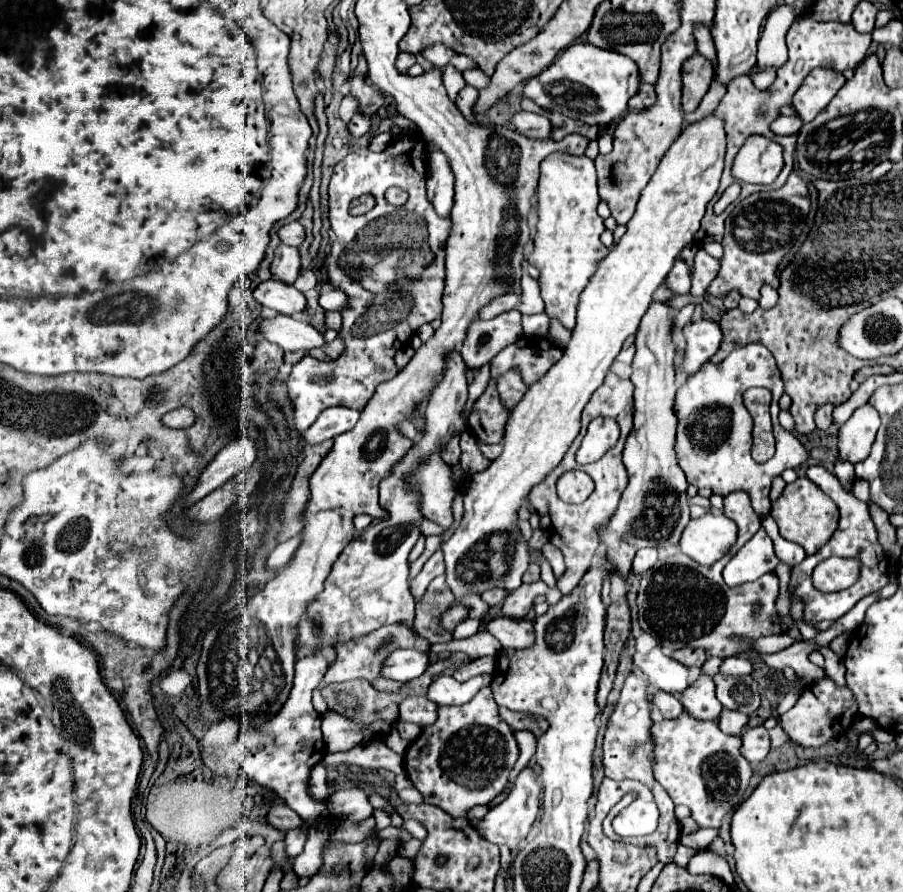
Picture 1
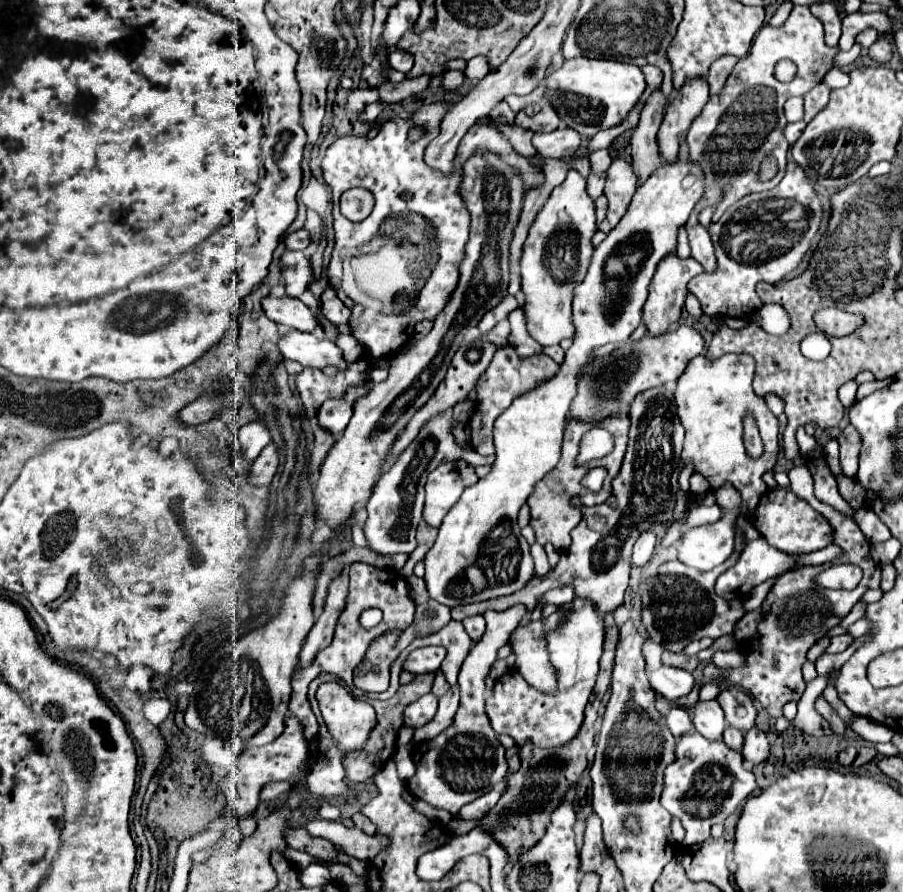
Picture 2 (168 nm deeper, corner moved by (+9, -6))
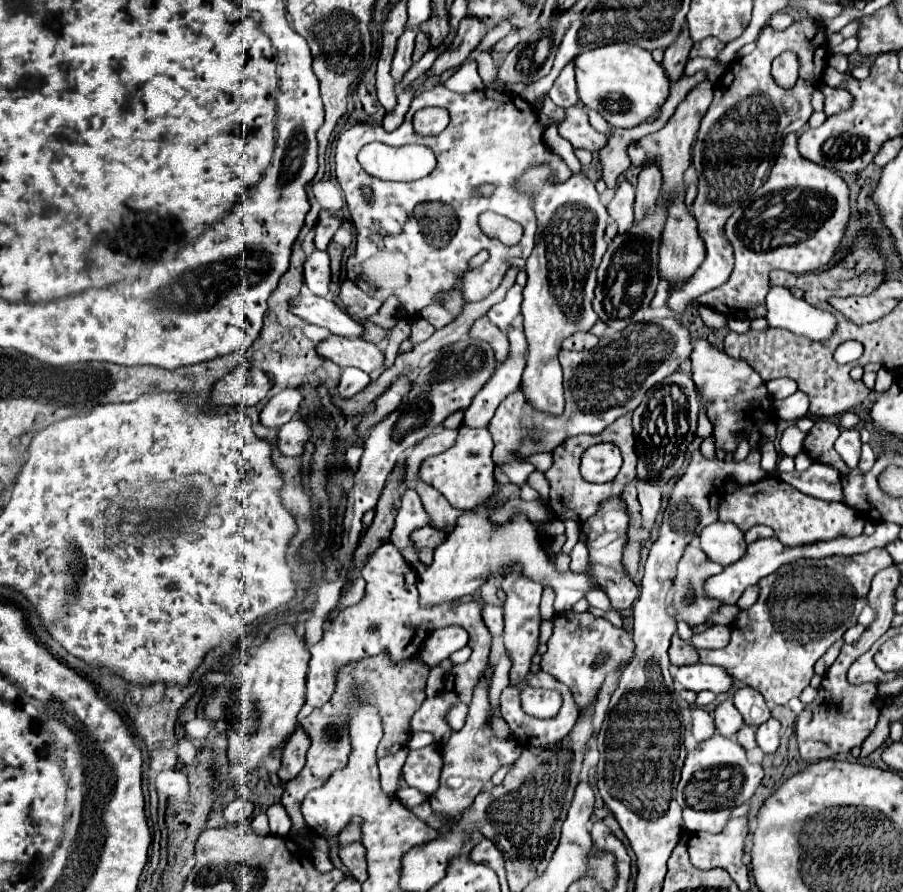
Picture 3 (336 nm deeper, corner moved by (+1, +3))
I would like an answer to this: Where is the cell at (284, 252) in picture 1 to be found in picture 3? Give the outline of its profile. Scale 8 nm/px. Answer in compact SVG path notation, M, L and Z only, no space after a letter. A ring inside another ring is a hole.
M315 250L309 254L305 264L305 284L309 290L317 296L329 294L329 282L331 282L331 268L329 268L329 254Z

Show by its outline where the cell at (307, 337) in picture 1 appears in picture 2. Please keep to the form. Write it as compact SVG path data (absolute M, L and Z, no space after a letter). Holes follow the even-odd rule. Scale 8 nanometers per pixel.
M289 331L279 339L279 351L283 359L297 361L303 367L311 369L323 369L327 365L337 367L339 371L347 369L347 363L343 361L341 349L335 347L333 341L323 339L313 333L305 331Z

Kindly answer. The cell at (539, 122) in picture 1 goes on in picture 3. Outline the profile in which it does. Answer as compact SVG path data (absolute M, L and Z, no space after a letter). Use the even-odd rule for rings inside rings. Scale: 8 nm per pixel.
M569 62L563 70L561 76L555 80L553 88L549 90L549 98L563 108L573 106L579 96L577 96L577 84L575 84L575 62Z

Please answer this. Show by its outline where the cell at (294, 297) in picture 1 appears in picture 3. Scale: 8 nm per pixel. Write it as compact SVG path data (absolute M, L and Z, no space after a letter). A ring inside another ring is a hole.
M309 294L305 298L299 296L297 300L293 300L291 312L311 324L331 330L331 334L337 334L337 336L359 338L365 332L363 324L359 324L347 312L343 312L333 300L325 300L325 298L313 296L313 294Z

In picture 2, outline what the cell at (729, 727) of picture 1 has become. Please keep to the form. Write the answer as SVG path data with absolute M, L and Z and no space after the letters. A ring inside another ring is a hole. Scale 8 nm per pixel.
M731 725L725 727L723 731L723 741L733 749L733 751L741 751L743 747L743 733L739 729L733 729Z

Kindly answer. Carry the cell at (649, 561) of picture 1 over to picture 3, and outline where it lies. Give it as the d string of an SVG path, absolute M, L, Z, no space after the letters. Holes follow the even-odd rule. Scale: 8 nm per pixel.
M635 478L635 486L639 492L639 502L641 502L641 516L645 526L655 524L655 516L661 506L661 492L657 484L651 484L649 480L639 480Z

